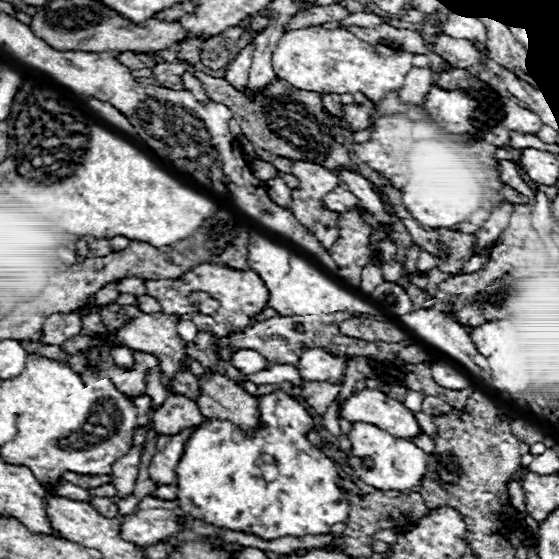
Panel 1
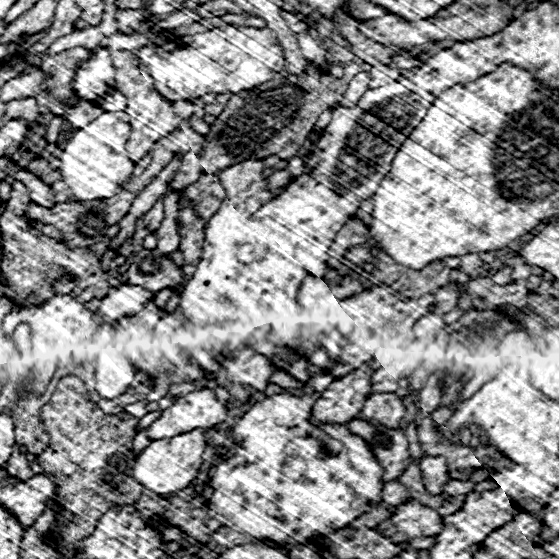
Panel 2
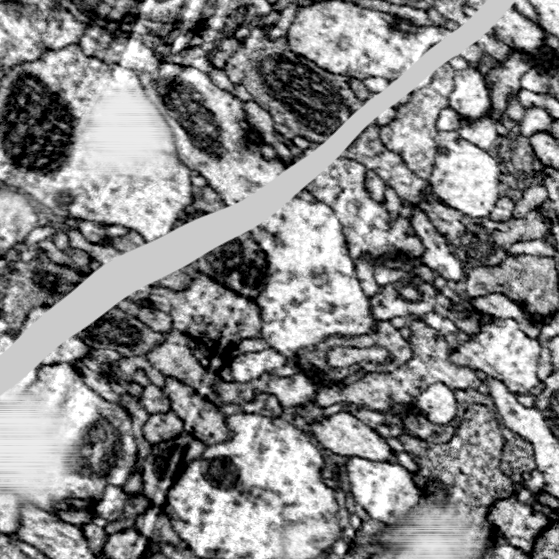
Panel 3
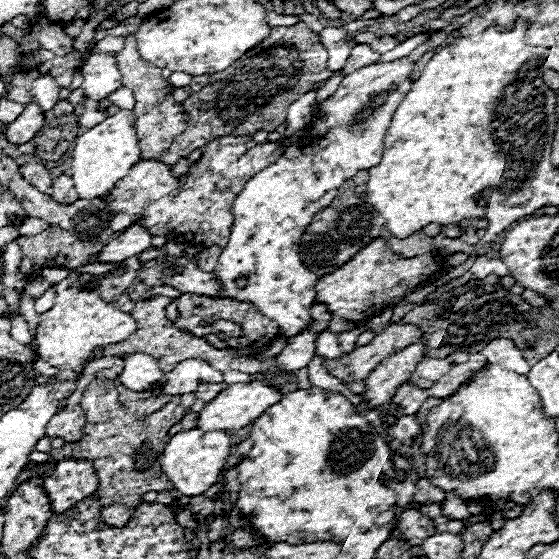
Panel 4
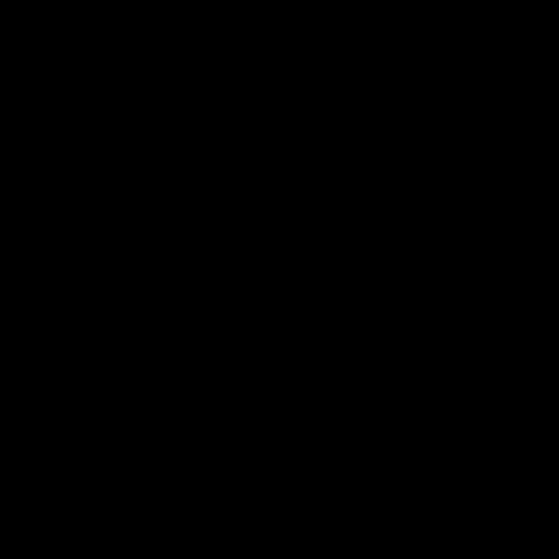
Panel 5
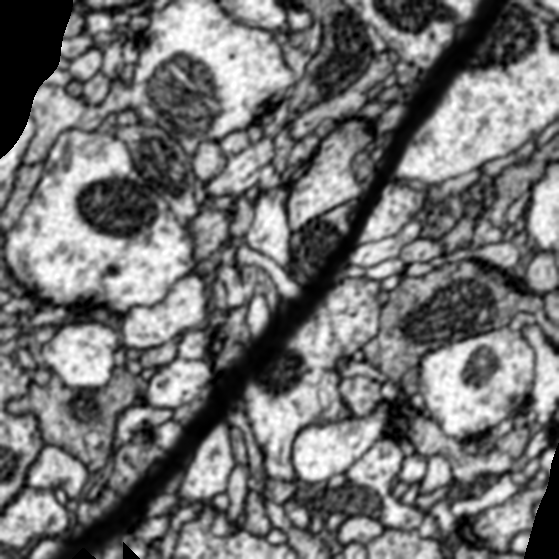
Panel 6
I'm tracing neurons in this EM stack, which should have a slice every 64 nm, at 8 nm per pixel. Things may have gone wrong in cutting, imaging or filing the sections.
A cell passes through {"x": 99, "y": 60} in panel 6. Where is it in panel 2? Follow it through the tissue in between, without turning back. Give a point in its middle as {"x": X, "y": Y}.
{"x": 420, "y": 522}

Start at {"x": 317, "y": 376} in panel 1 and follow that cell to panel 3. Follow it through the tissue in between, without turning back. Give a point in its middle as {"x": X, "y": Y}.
{"x": 291, "y": 392}

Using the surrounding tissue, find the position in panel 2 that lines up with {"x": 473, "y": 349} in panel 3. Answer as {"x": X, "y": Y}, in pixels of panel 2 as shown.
{"x": 95, "y": 325}

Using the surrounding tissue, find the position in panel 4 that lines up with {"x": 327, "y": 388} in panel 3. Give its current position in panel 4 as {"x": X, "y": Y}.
{"x": 248, "y": 361}

